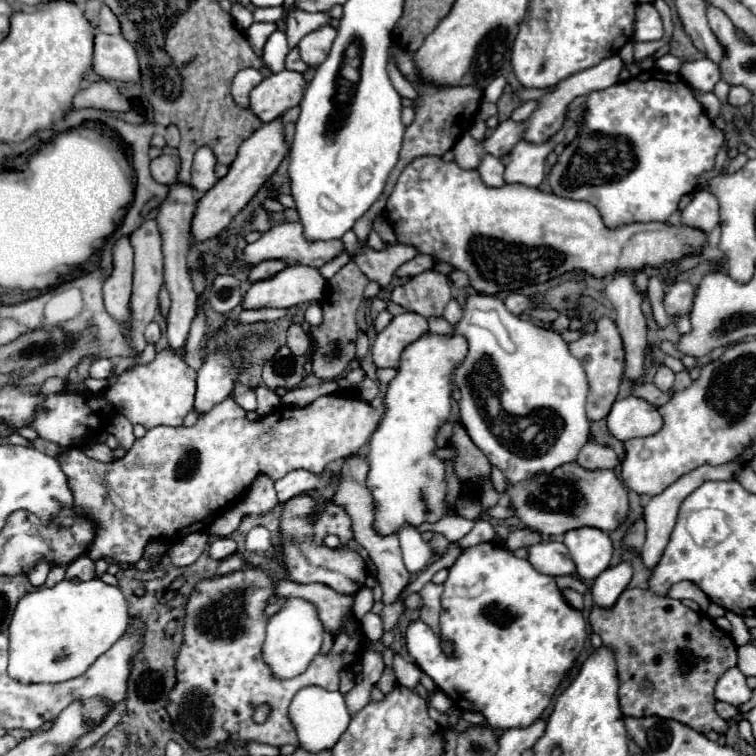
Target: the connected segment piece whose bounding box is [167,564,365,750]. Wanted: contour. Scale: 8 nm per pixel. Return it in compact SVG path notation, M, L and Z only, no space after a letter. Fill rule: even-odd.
M251 564L251 566L245 566L243 570L237 570L231 574L201 580L195 586L195 590L187 602L187 608L185 608L187 614L183 620L183 646L179 648L177 664L175 664L177 684L169 694L167 714L171 716L173 730L177 734L181 734L195 750L217 748L217 744L223 744L227 740L231 740L237 746L245 746L253 738L261 738L261 744L269 744L275 748L281 748L285 744L297 746L299 744L297 734L287 716L287 708L289 708L295 692L305 686L321 686L325 690L339 690L341 672L345 668L357 664L363 654L365 638L361 634L361 626L355 618L349 616L343 620L343 626L339 628L339 632L335 632L333 648L327 654L317 654L311 660L311 666L307 666L307 670L295 678L289 678L289 680L275 678L271 674L271 668L267 666L267 662L263 662L263 638L265 638L267 622L271 620L265 614L265 608L269 604L267 598L275 596L275 584L277 584L277 580L273 578L269 568ZM259 704L271 706L271 714L269 714L267 722L263 722L263 724L257 724L251 718L253 710Z

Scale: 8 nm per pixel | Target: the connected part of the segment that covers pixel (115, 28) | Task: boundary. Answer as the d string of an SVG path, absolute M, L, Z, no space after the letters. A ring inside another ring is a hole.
M101 6L101 32L105 34L121 34L121 26L119 26L119 20L115 18L115 14L111 14L109 6Z

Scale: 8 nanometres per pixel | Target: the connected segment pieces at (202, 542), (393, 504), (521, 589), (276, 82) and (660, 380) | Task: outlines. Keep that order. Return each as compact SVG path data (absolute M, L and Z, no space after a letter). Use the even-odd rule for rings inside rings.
M195 532L195 534L189 534L185 538L181 538L179 542L175 542L169 550L167 550L167 556L171 558L171 564L177 566L177 568L183 568L183 566L189 566L193 564L201 552L205 550L209 542L209 536L205 532Z
M425 334L417 342L405 348L399 364L399 374L389 382L389 390L385 394L385 416L379 428L373 432L367 448L369 458L369 476L367 486L375 498L375 530L383 536L399 532L399 528L407 522L411 526L419 526L421 522L437 522L445 516L445 464L435 456L435 434L439 426L451 414L451 376L455 366L465 358L467 342L461 336L449 334Z
M485 542L485 544L477 544L477 546L471 546L471 548L465 548L461 552L461 556L457 558L457 562L449 568L449 576L447 576L447 580L443 584L443 594L441 594L441 636L435 636L427 624L423 624L421 620L417 620L417 622L411 622L409 628L407 628L407 632L405 632L405 646L407 646L407 652L415 658L415 664L425 674L429 674L433 678L433 682L439 686L439 690L443 690L453 700L453 704L459 710L481 712L495 730L507 730L507 728L527 728L533 720L537 720L543 714L543 710L549 706L555 690L559 688L559 684L563 680L563 674L573 666L575 658L583 650L585 638L587 638L587 622L583 620L583 614L579 610L575 610L563 598L563 594L559 592L553 576L539 574L527 560L521 560L521 558L513 556L501 544ZM445 640L453 642L453 654L445 654L443 652L441 642L445 642Z
M281 70L279 74L271 74L269 78L265 78L253 92L251 92L251 110L265 122L273 122L275 118L279 118L283 112L287 112L293 106L299 106L303 92L305 92L305 78L299 72L291 72L291 70Z
M659 366L659 370L657 370L653 382L655 382L655 386L661 388L661 390L671 390L671 386L673 386L673 378L675 378L675 374L673 374L671 368L667 368L667 366Z

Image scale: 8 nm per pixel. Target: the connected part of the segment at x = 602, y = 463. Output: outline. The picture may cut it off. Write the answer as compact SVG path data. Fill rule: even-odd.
M587 442L577 456L577 464L585 470L615 470L619 462L621 460L613 448L595 442Z

